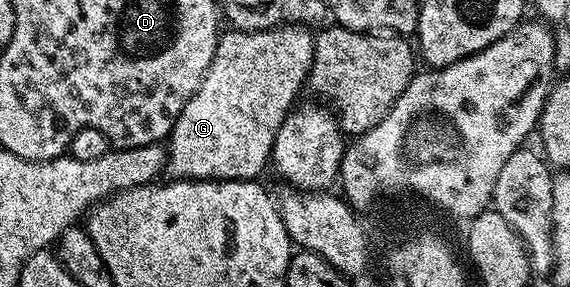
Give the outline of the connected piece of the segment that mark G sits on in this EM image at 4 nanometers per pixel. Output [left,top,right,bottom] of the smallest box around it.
[166,26,316,182]

